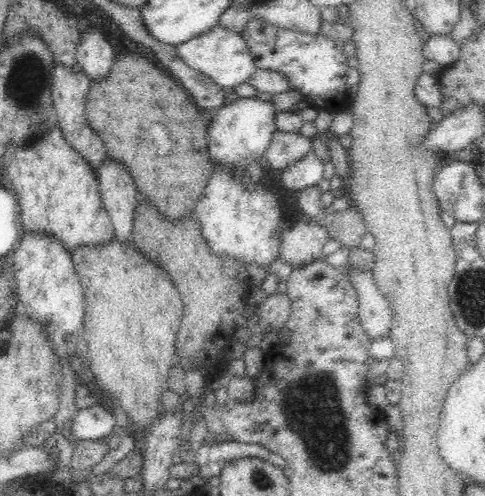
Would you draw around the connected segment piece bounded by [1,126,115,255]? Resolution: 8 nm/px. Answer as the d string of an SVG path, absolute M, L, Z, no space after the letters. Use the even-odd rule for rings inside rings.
M58 126L28 146L10 146L4 152L1 174L5 184L20 204L24 235L48 235L71 255L87 246L104 246L115 240L114 229L104 210L98 179L88 163L74 152Z

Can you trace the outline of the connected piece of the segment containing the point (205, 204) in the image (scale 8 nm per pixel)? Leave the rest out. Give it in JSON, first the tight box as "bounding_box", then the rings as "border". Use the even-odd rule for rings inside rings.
{"bounding_box":[195,166,282,269],"border":[[[216,166],[195,208],[202,237],[212,254],[233,258],[246,268],[253,264],[268,269],[279,258],[282,237],[282,216],[274,194],[259,185],[252,185],[248,171],[228,172]]]}

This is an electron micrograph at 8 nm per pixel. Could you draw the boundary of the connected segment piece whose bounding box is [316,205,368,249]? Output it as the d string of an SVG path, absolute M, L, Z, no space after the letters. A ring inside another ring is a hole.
M353 205L342 212L321 215L316 223L326 231L328 239L338 241L341 246L347 246L349 249L359 248L368 232L363 217Z

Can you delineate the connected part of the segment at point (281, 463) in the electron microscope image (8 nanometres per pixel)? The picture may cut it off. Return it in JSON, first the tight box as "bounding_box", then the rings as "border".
{"bounding_box":[194,440,288,480],"border":[[[227,440],[217,445],[205,443],[194,459],[201,468],[201,473],[198,476],[206,480],[212,477],[220,477],[226,464],[240,460],[240,458],[260,458],[260,460],[264,460],[264,462],[281,470],[284,470],[288,465],[280,455],[272,453],[262,446],[236,442],[229,443]]]}

